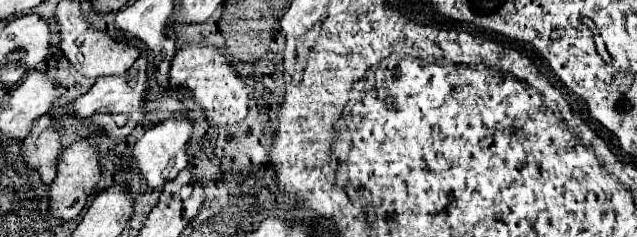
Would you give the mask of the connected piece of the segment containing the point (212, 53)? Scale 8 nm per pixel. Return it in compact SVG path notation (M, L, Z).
M183 45L171 65L169 83L175 87L189 87L193 99L201 105L203 113L207 115L209 127L225 127L237 121L243 121L247 115L247 101L249 89L243 85L239 73L233 69L229 59L211 45Z

